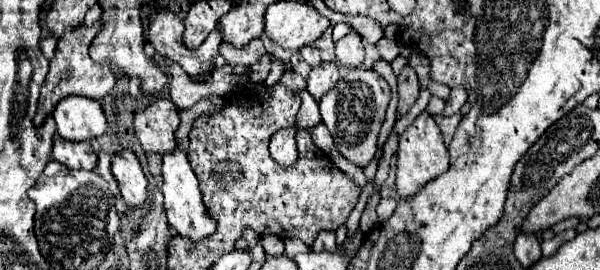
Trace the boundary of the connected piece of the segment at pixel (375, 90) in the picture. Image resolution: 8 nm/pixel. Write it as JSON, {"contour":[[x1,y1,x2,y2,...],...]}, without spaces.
{"contour":[[352,69,320,99,320,115,332,133,338,151,358,167,366,167,376,153,376,139,392,97,390,85,374,69]]}

